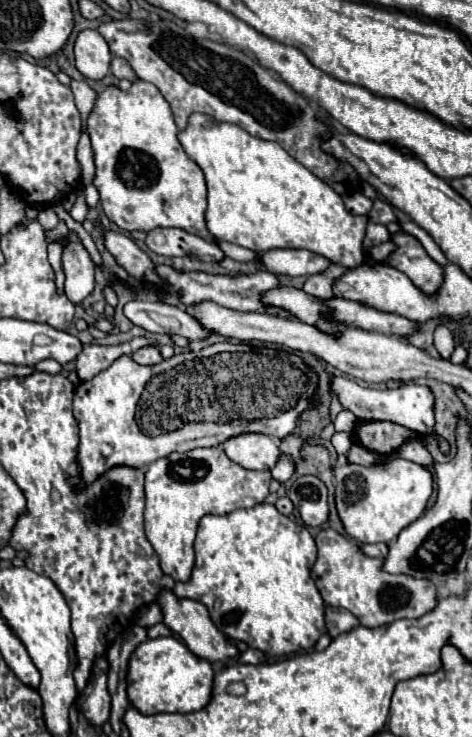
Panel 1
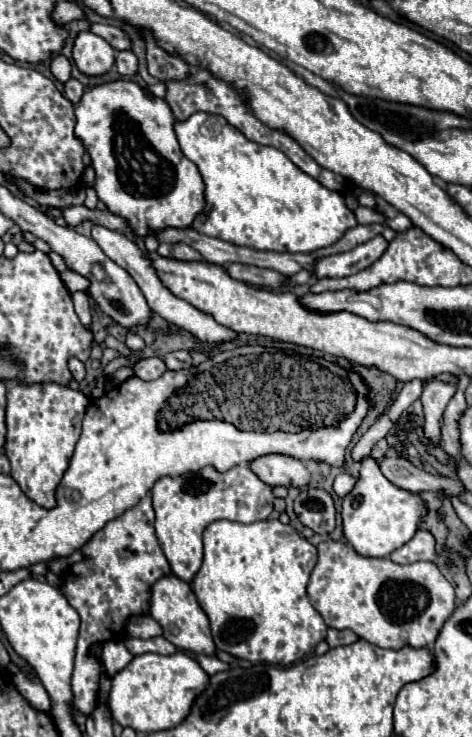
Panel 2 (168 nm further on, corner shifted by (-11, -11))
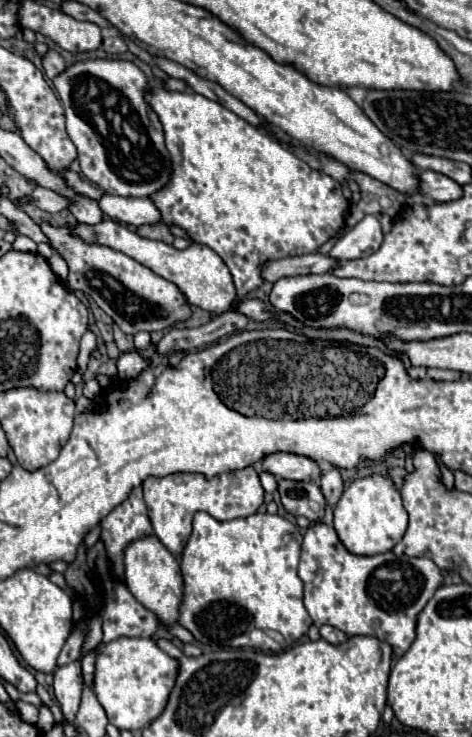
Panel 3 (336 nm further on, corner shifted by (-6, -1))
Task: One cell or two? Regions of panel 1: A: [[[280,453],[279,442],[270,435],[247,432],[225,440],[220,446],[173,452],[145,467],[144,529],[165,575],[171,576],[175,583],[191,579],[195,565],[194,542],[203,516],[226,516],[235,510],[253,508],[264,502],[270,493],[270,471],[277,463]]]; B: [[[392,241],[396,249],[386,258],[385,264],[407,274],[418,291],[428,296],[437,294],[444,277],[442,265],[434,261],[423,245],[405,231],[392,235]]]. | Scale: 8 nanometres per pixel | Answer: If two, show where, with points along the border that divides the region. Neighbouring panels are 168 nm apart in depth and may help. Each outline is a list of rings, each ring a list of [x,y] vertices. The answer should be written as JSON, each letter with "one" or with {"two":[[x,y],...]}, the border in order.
{"A":{"two":[[222,445],[223,451],[231,459],[244,467],[267,469],[269,471]]},"B":"one"}

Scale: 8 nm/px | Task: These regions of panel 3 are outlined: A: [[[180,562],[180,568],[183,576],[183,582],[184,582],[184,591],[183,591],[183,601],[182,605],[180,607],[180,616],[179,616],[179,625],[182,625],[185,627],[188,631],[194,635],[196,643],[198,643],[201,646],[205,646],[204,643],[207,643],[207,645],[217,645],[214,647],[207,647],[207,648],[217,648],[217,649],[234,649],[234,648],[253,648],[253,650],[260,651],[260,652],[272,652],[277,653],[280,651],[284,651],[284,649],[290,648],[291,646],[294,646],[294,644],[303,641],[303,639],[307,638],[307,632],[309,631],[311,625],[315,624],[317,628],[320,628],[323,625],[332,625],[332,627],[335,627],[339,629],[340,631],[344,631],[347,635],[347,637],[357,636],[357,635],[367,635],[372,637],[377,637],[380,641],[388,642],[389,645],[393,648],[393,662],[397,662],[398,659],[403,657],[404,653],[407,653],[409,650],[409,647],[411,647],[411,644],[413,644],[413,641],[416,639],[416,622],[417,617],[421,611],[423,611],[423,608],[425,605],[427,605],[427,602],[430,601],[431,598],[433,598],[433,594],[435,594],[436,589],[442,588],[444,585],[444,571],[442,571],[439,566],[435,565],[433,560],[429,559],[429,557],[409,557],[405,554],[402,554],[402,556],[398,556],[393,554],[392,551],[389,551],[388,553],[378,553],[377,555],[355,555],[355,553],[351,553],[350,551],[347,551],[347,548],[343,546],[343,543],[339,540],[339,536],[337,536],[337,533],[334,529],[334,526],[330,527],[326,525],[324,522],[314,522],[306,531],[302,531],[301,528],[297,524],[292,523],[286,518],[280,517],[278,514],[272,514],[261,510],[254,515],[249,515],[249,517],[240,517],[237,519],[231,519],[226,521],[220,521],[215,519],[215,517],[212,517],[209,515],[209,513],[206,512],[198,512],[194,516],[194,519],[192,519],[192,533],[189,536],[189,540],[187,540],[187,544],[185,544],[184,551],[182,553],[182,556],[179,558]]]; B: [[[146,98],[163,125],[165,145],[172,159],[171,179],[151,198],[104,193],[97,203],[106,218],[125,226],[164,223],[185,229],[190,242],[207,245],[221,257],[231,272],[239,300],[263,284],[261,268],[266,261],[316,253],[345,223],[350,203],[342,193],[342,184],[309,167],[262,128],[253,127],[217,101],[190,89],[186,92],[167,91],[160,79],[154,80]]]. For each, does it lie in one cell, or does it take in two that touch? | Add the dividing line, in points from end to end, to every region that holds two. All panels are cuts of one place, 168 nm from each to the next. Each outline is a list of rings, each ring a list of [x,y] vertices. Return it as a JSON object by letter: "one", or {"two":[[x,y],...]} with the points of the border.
{"A":{"two":[[303,531],[297,574],[303,586],[304,607],[313,623]]},"B":{"two":[[151,198],[150,200],[164,222]]}}

